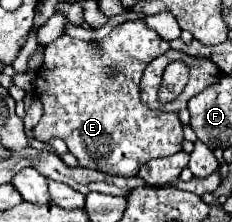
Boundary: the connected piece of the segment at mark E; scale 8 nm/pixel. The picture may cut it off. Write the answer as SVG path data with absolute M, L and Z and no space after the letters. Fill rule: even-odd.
M126 21L126 23L118 25L116 29L112 29L112 33L110 33L108 37L100 39L98 47L94 47L94 45L88 43L88 41L80 41L80 39L74 39L74 37L68 37L68 35L62 35L62 37L58 37L56 41L52 41L52 43L44 49L44 65L42 65L42 69L36 73L36 95L38 95L38 99L40 99L42 105L44 105L44 115L42 115L40 123L34 127L36 139L48 143L52 137L60 137L60 139L68 145L68 151L78 159L78 165L80 165L80 167L98 169L98 171L108 173L108 175L124 175L124 177L138 175L140 167L142 167L144 163L148 163L150 159L156 159L156 157L170 157L170 155L182 151L184 133L182 133L182 123L180 123L178 115L176 115L176 113L160 113L160 111L148 109L148 107L140 101L140 91L138 91L140 77L142 77L142 71L146 69L146 65L148 65L150 61L154 61L156 55L164 55L168 49L170 49L168 41L160 39L158 33L152 31L150 27L146 27L144 21ZM108 67L116 67L116 69L118 69L118 75L116 75L116 77L110 77L110 75L108 75Z

